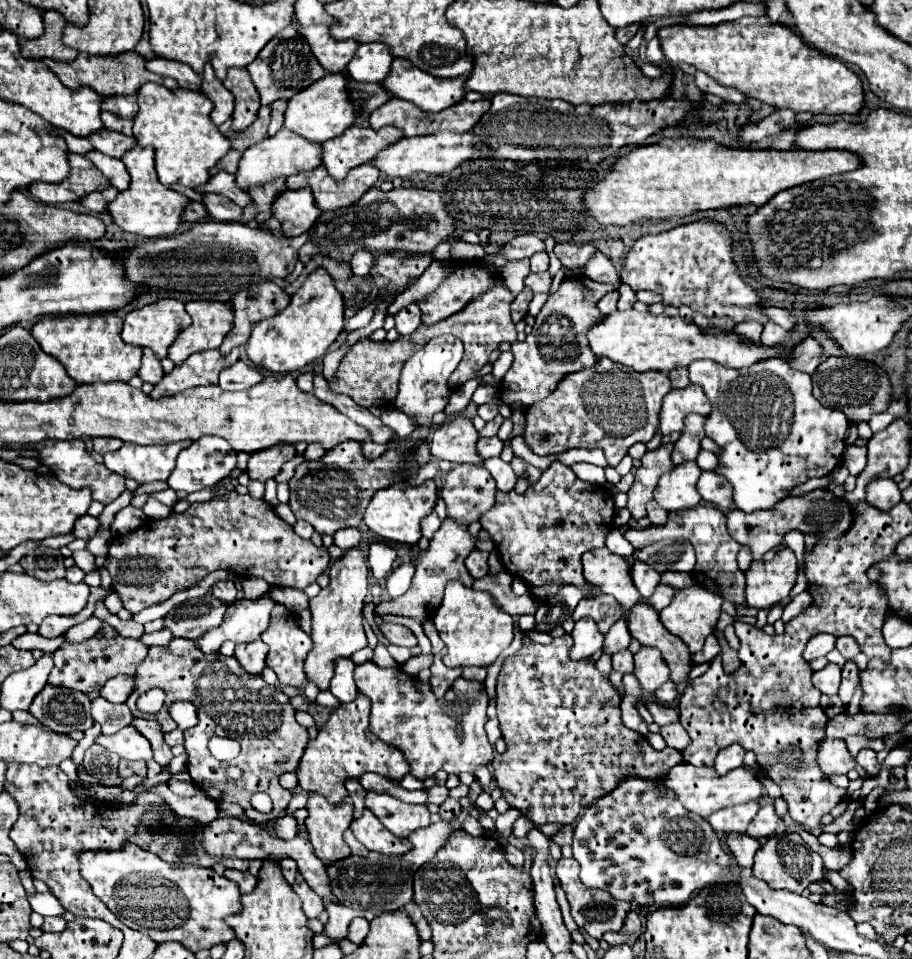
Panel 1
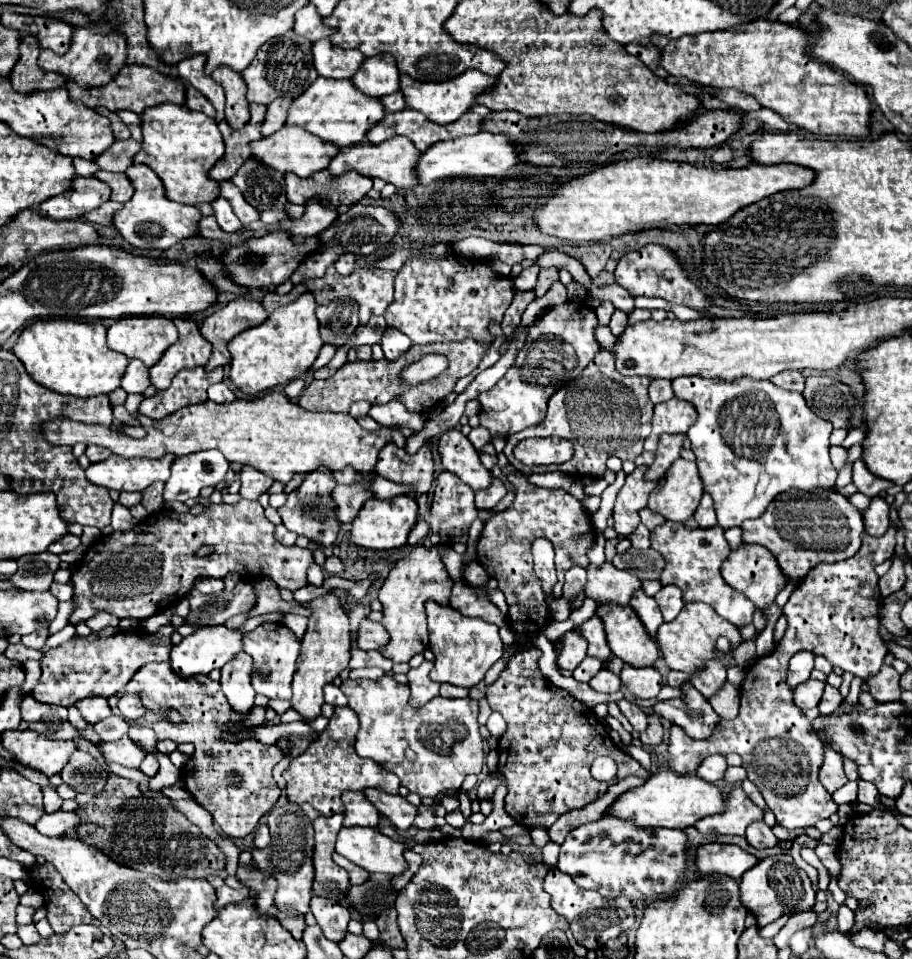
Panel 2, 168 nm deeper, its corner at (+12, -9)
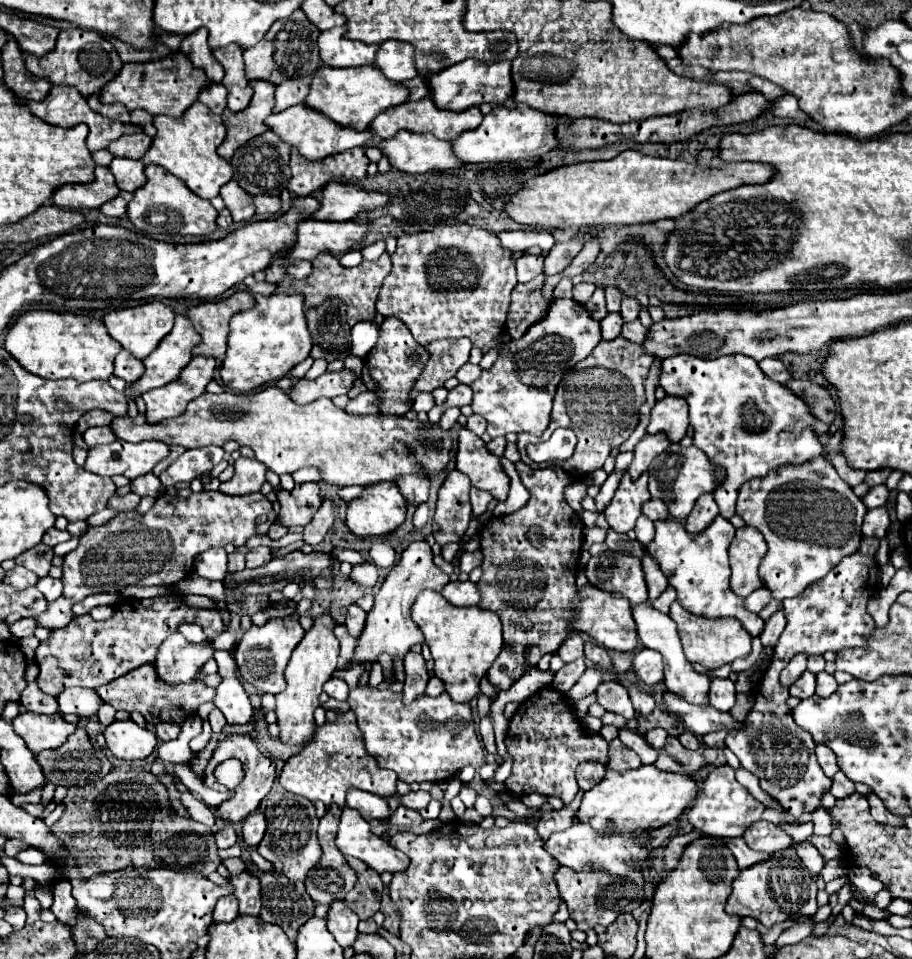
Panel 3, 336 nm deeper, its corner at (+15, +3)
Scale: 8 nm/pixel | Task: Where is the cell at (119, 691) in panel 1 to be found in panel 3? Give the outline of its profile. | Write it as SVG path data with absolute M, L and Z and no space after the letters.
M67 688L57 696L57 702L61 714L77 714L81 718L93 716L103 704L97 692L89 688Z

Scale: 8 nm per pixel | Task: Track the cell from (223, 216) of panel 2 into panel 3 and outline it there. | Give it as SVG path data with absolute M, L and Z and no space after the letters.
M237 180L227 182L221 188L221 198L225 206L231 210L235 222L249 222L255 216L255 206L253 206L253 196L245 192Z

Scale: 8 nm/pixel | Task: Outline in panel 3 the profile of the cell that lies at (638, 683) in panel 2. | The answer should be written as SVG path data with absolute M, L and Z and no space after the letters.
M643 648L641 652L635 654L633 666L635 666L635 672L641 678L641 682L647 686L653 686L663 680L663 658L657 650Z

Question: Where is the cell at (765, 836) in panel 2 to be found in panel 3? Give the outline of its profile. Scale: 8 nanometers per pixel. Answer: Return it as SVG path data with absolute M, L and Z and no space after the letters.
M759 820L757 824L749 826L747 832L743 834L743 840L749 844L751 850L759 850L759 852L767 852L771 856L781 854L785 848L789 848L793 844L791 836L781 830L779 826Z

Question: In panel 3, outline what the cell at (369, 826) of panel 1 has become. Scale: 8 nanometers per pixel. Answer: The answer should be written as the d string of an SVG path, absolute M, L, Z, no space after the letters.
M343 808L341 824L337 834L337 848L351 858L365 862L375 872L405 872L409 858L393 848L389 842L383 842L371 832L367 820L359 816L357 810Z

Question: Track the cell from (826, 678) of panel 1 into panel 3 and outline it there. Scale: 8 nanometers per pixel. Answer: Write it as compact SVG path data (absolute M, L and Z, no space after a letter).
M803 672L803 676L789 688L789 694L791 696L797 696L797 698L811 698L815 694L815 674L811 672Z

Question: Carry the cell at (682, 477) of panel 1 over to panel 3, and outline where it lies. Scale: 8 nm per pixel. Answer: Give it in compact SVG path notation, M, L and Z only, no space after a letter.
M673 444L661 458L655 460L655 468L649 478L649 492L653 498L659 498L667 504L671 518L685 520L691 514L697 498L701 494L713 492L713 488L717 488L721 480L725 480L725 472L721 472L721 468L707 460L705 452L701 452L695 446L683 448L679 444Z

